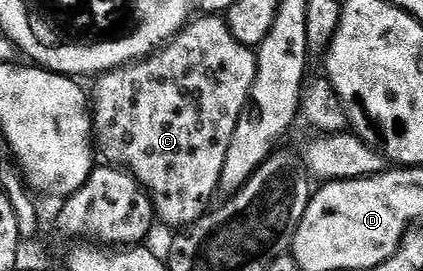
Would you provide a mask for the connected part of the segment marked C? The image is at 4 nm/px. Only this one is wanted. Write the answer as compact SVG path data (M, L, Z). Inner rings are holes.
M197 16L149 57L109 70L96 79L97 91L91 94L91 113L100 153L102 150L110 163L120 164L136 174L148 190L160 221L162 218L169 226L184 228L206 213L213 193L218 193L223 160L227 160L231 136L235 136L235 128L249 105L256 75L254 47L239 44L224 17Z

